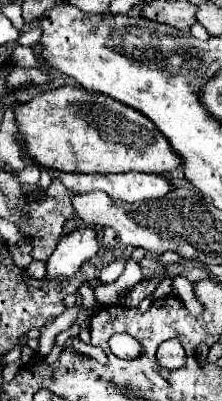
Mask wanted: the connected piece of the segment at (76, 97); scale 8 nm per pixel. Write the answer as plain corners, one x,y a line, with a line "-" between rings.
64,84
46,90
16,108
18,132
28,140
28,156
44,168
62,172
154,172
164,174
182,166
168,140
142,112
122,106
106,94

